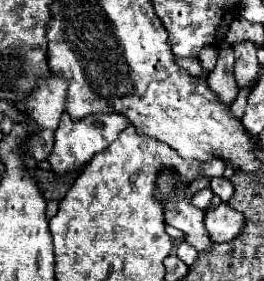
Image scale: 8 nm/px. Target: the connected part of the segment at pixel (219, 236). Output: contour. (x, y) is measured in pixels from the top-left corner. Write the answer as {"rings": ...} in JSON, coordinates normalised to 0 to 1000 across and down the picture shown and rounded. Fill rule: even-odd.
{"rings":[[[833,726],[818,747],[788,747],[773,769],[773,804],[795,833],[803,861],[871,861],[886,854],[932,797],[932,776],[871,740],[864,726]]]}

